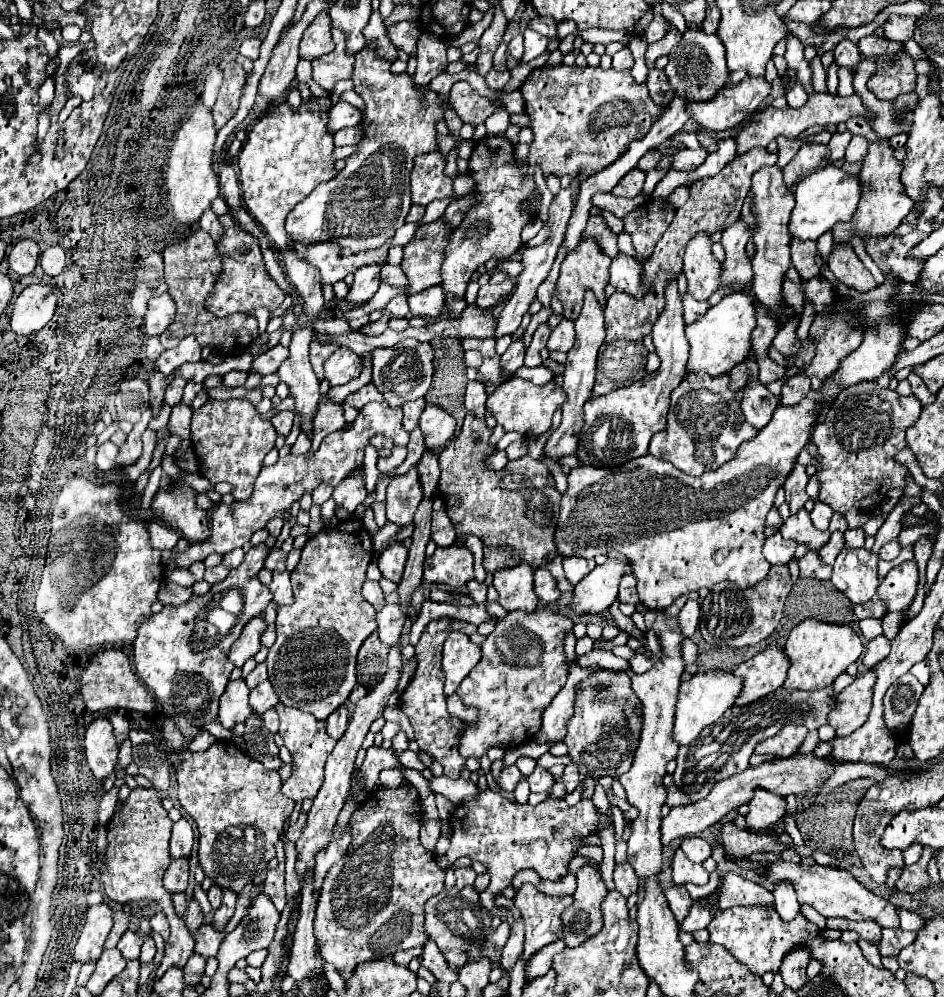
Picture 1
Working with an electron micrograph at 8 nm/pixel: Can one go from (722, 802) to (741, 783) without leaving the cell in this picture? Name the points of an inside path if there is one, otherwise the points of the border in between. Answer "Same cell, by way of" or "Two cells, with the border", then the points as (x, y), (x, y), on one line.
Same cell, by way of (728, 789)

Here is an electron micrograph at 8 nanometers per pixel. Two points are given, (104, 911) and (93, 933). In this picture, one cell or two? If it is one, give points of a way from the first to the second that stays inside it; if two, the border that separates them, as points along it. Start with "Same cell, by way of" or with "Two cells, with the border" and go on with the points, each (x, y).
Same cell, by way of (93, 920)

